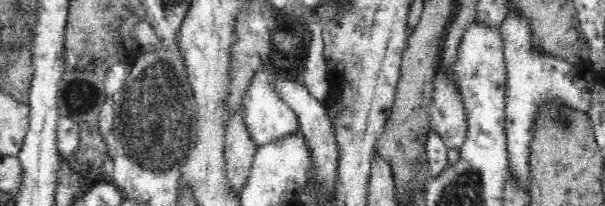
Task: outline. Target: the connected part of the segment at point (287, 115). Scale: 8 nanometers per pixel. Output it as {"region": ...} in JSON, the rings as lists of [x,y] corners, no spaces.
{"region":[[[265,62],[257,72],[244,94],[243,109],[245,109],[245,125],[250,132],[253,143],[258,147],[273,143],[281,138],[292,136],[300,130],[298,116],[295,111],[277,94],[274,88],[275,69],[271,62]]]}

